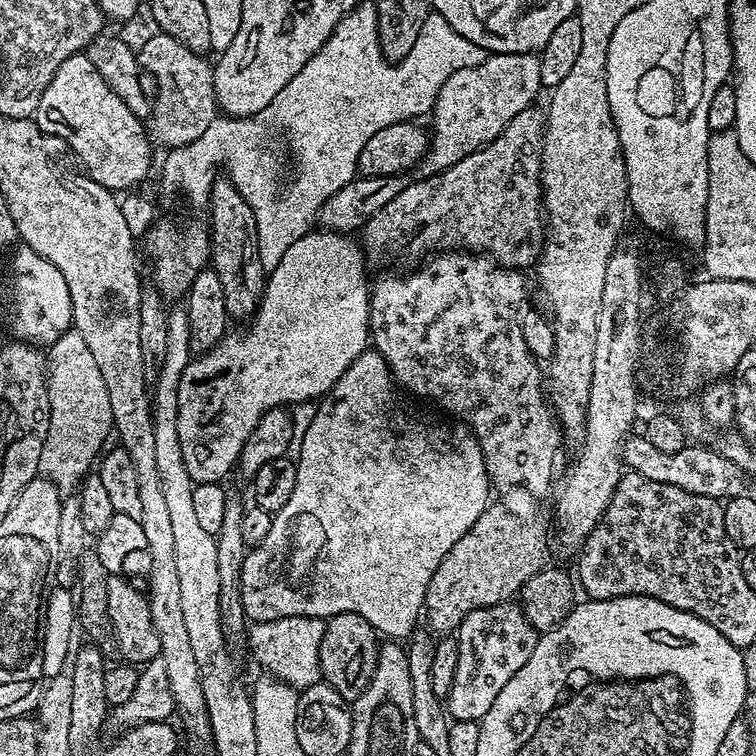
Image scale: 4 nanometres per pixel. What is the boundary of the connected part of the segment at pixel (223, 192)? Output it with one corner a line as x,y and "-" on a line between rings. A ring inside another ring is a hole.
218,178
212,184
212,193
207,207
207,211
209,210
207,227
210,229
210,267
216,271
222,282
229,317
233,321
247,321
256,314
256,308
264,293
266,279
266,269
262,266
262,258
258,254
254,212
250,210
242,194
238,194
232,181
227,178

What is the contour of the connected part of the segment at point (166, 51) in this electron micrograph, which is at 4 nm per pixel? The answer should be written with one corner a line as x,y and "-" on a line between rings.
159,30
153,33
144,45
139,45
136,53
141,69
147,75
149,72
160,87
160,93
151,101
146,128
153,145
160,147
161,144
164,150
181,148
199,138
218,115
213,65
207,55
190,50
190,46
182,46
178,38
170,38

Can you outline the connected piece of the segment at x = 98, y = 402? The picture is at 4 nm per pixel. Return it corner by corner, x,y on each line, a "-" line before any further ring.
75,330
63,332
47,349
46,383
48,429
42,446
39,475
49,480
60,491
61,497
74,496
78,492
78,483
93,471
105,447
104,439
113,431
110,394
106,394
102,370
98,370
98,362
94,362
94,354
90,354
82,334

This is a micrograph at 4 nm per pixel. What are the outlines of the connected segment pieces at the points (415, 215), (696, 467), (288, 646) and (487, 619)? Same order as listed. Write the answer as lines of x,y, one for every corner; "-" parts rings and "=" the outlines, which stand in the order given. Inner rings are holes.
533,106
522,110
522,114
517,114
510,126
506,126
506,130
498,134
498,138
494,138
474,154
462,158
462,162
450,166
436,176
416,178
413,184
405,183
400,193
390,202
386,202
382,210
363,221
362,247
367,259
392,260
397,256
400,260
420,262
437,250
461,248
477,254
487,254
503,268
531,269
539,260
546,239
544,190
540,186
545,119
543,107
=
629,435
624,441
622,459
631,471
642,474
642,478
650,478
650,482
666,482
666,486
678,486
678,490
686,490
686,494
702,494
721,502
745,495
746,473
734,466
734,462
722,458
715,447
689,446
678,450
678,454
665,454
650,443
647,435
636,435
=
291,615
290,618
255,621
247,631
246,642
269,675
303,690
321,681
318,650
324,633
325,621
321,617
=
505,602
467,612
460,622
458,639
458,668
446,697
448,715
452,720
479,722
490,706
494,706
494,698
498,698
502,686
506,686
506,682
526,666
526,658
534,654
538,633
524,617
519,603

